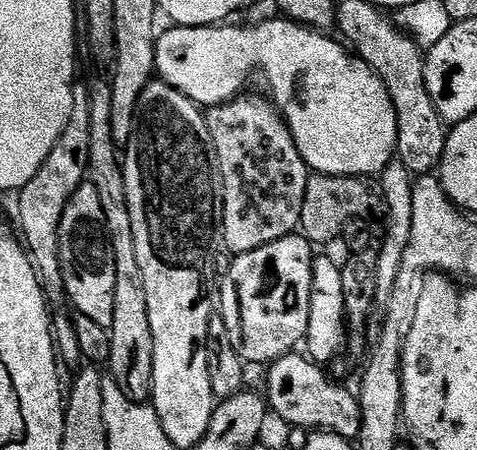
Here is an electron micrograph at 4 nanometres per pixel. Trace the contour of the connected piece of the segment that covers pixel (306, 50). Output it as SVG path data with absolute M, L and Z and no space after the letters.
M286 16L279 18L267 18L264 22L259 22L256 26L227 26L231 24L216 24L213 26L176 26L172 25L171 30L167 30L158 35L155 40L155 69L158 77L164 82L168 82L177 92L181 92L185 97L192 98L200 107L219 106L223 102L228 102L230 98L236 97L244 89L243 86L250 80L251 74L263 74L267 81L267 86L271 89L269 93L270 101L274 102L276 110L283 115L287 122L289 132L301 152L303 161L307 163L312 171L318 174L358 174L360 176L375 176L390 164L391 158L397 154L397 112L393 108L393 100L385 88L385 84L372 70L371 65L362 58L356 56L342 41L334 42L331 38L326 38L326 33L318 29L305 26L301 22L294 21Z

